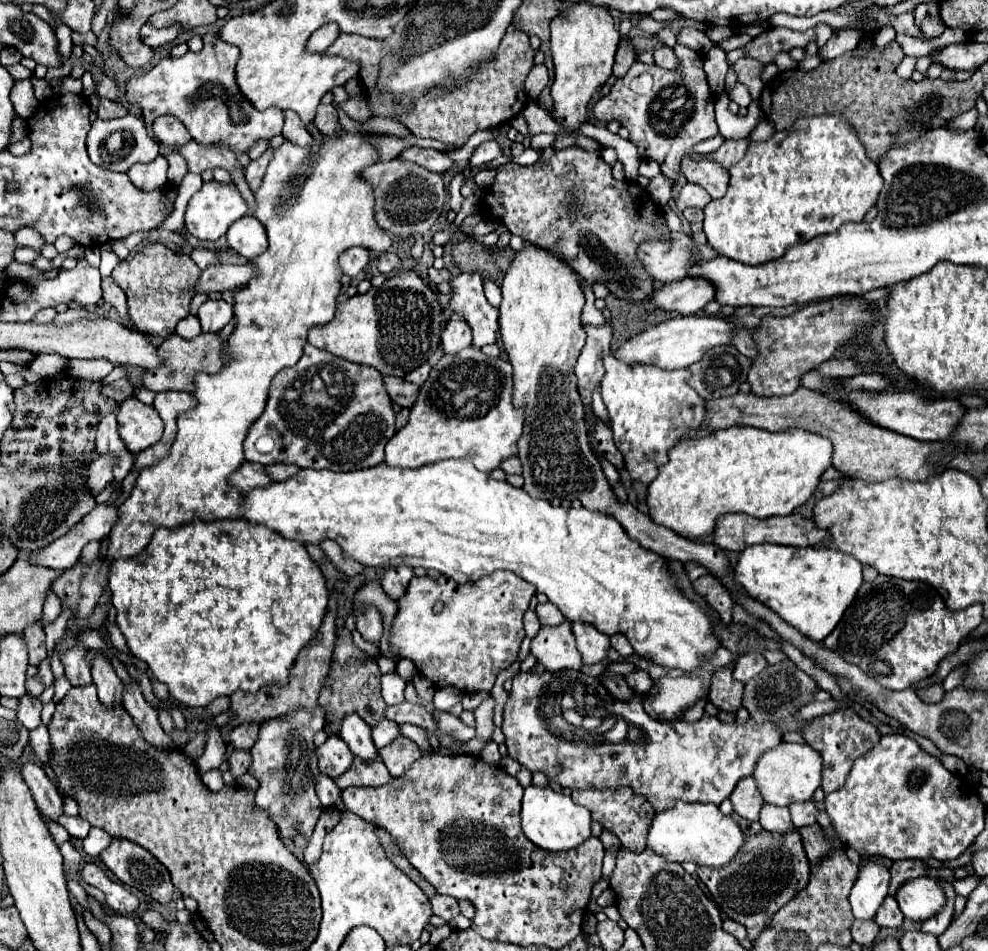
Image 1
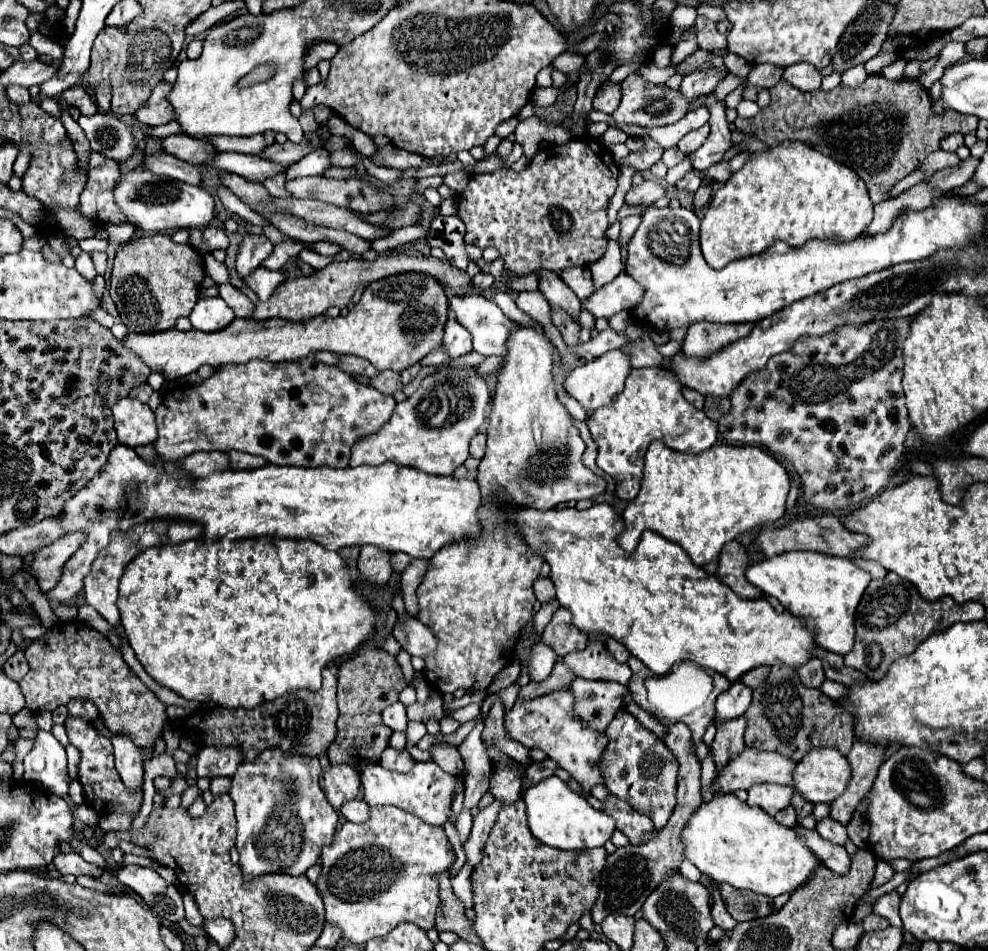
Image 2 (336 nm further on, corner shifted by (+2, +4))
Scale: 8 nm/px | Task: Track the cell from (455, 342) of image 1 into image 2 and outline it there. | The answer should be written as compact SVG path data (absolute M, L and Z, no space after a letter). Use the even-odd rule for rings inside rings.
M477 273L477 275L473 277L473 287L475 287L477 291L487 291L487 289L493 287L493 283L495 283L495 279L493 279L493 275L489 275L489 273Z

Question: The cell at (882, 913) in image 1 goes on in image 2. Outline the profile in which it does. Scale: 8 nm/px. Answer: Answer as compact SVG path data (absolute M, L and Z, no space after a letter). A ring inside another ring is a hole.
M869 913L865 919L863 919L863 929L865 929L865 933L871 933L871 931L879 931L879 929L887 929L889 927L889 923L883 919L883 917L879 917L879 915L873 915L873 913Z

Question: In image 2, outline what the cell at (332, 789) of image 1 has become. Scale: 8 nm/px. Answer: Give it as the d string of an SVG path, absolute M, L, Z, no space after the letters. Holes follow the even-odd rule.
M355 799L355 801L349 801L343 805L341 809L343 817L347 821L353 821L353 823L365 823L369 819L369 805L363 801L363 799Z

